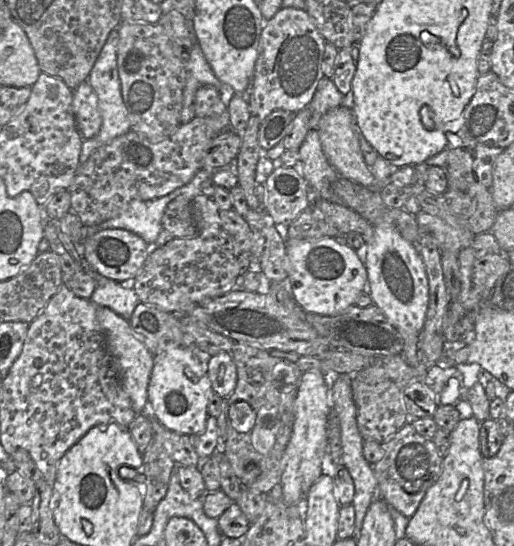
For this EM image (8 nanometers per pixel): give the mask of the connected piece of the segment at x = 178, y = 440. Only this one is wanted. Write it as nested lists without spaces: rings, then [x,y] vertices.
[[[150,420],[153,431],[156,435],[164,438],[164,446],[176,466],[196,466],[199,467],[202,459],[197,454],[192,437],[185,434],[170,431],[166,429],[159,420]]]

